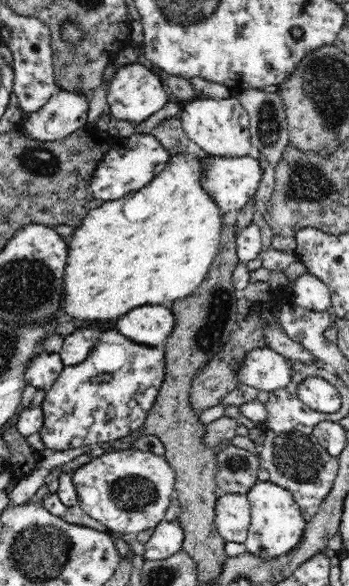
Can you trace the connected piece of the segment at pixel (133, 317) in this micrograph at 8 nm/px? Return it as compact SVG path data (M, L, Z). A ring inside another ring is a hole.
M143 305L120 316L115 330L138 345L162 348L174 324L175 317L169 305Z

